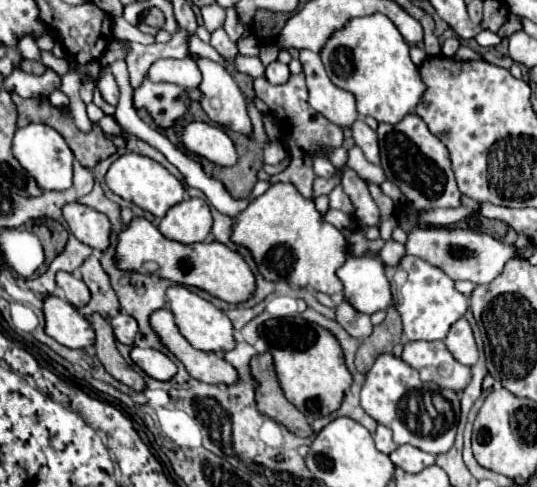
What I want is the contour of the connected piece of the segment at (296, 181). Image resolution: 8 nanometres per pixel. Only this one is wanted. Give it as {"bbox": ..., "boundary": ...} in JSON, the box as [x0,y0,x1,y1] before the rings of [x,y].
{"bbox":[254,75,342,199],"boundary":[[[292,75],[288,83],[284,85],[270,85],[266,79],[254,79],[256,95],[270,107],[274,117],[282,117],[282,141],[288,147],[288,153],[292,155],[292,163],[282,171],[270,177],[270,183],[292,183],[306,199],[312,198],[312,157],[314,153],[322,153],[320,145],[340,147],[342,143],[342,129],[336,127],[336,123],[328,123],[324,115],[320,115],[316,109],[308,103],[308,89],[304,83],[304,75]]]}

